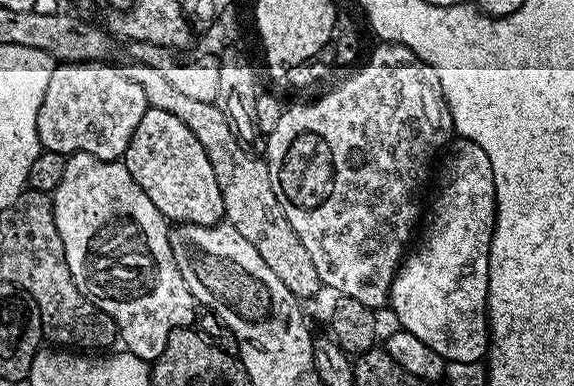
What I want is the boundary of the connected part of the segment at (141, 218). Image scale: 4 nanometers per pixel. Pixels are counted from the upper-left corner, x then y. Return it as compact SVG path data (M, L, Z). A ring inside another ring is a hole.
M91 154L69 155L64 168L64 180L60 180L52 197L54 215L56 216L56 232L60 232L60 240L64 240L64 256L68 260L68 272L72 272L72 280L76 280L76 288L80 288L80 292L84 292L86 298L95 302L98 309L105 312L118 325L121 345L126 345L123 347L129 353L140 356L146 362L153 363L160 356L160 352L164 352L164 344L172 331L189 327L196 318L194 297L188 284L184 284L184 276L180 276L180 268L176 268L176 260L172 256L171 227L168 225L168 220L162 215L160 208L156 208L156 204L152 204L152 200L148 200L148 192L144 192L144 188L140 188L140 184L136 184L136 180L132 180L132 172L128 172L126 163L122 160L109 162L100 160Z

